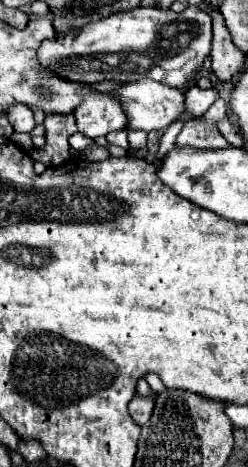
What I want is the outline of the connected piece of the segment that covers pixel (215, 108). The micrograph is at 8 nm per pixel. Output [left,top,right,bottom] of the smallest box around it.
[176,98,228,148]

